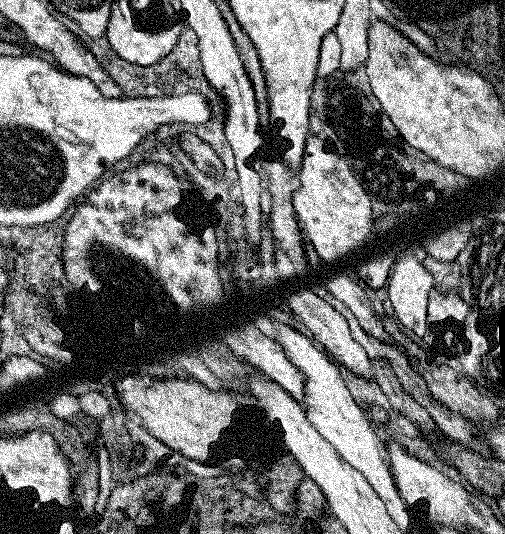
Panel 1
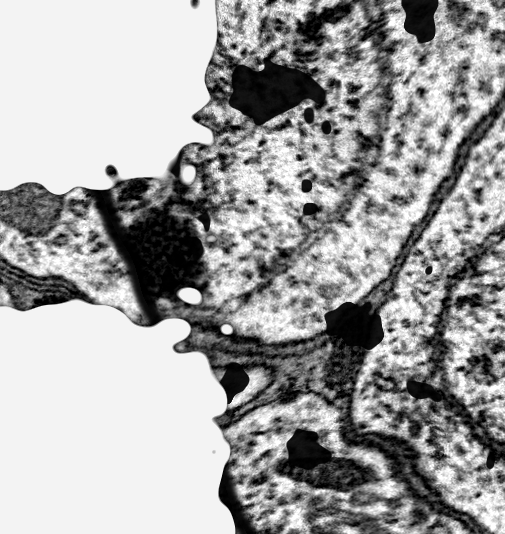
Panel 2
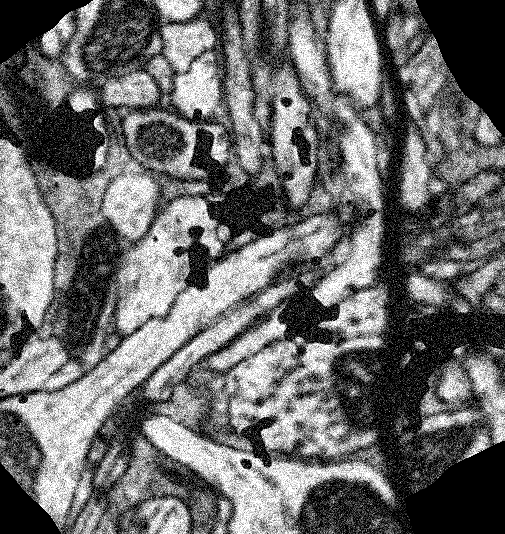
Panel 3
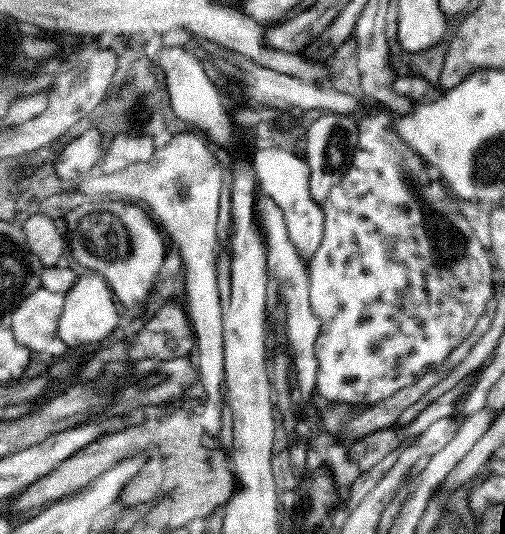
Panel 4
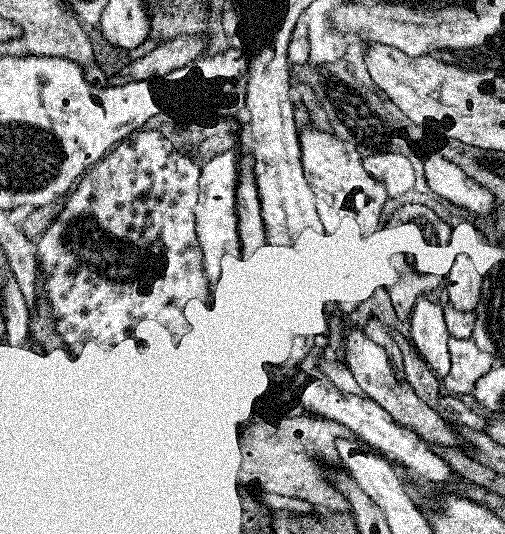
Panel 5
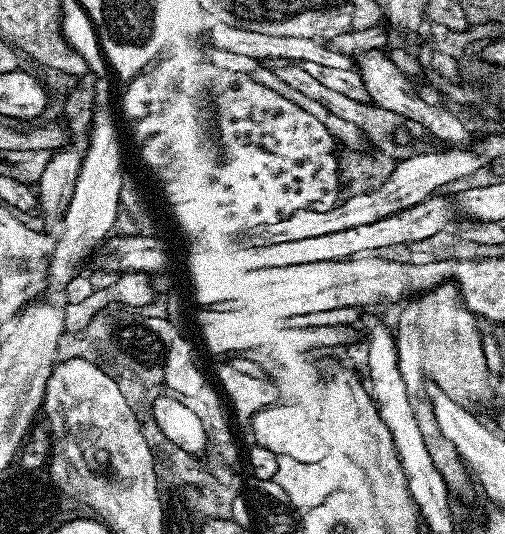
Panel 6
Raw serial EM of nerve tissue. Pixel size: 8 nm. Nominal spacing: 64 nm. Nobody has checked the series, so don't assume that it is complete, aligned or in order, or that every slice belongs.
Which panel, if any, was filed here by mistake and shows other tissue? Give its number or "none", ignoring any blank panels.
2

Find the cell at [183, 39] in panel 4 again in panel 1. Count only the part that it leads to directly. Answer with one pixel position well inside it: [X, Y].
[331, 51]

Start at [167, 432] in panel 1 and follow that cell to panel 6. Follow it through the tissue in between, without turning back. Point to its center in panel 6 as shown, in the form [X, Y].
[437, 338]

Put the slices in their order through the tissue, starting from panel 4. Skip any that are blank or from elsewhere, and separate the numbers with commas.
4, 6, 5, 3, 1

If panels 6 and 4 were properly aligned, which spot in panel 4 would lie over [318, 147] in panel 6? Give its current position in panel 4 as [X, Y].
[394, 376]

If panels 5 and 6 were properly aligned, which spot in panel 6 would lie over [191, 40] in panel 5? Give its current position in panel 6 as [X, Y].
[50, 177]

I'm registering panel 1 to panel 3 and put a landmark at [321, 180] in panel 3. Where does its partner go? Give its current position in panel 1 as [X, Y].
[301, 331]

